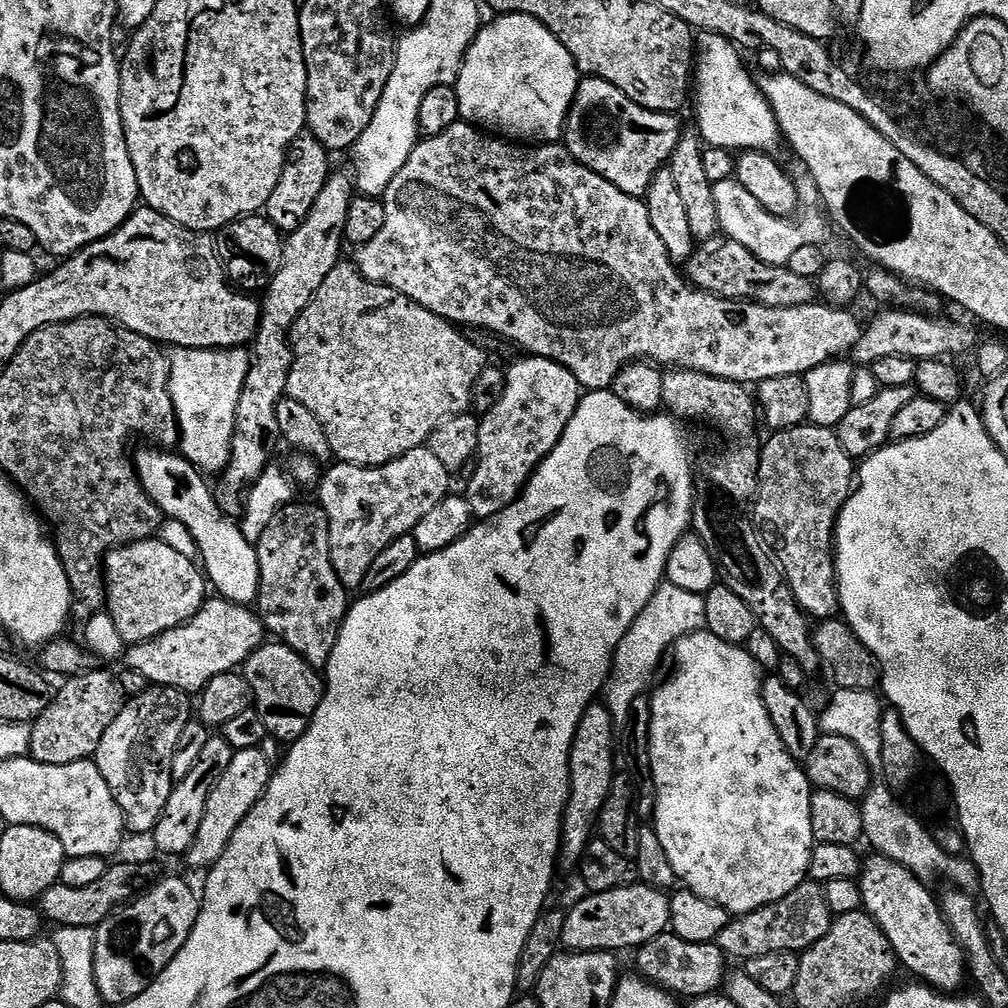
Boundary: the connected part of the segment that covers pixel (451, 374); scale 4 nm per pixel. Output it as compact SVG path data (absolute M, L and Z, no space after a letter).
M341 262L334 266L334 270L330 270L330 274L326 274L322 286L318 286L318 294L314 294L310 306L302 310L298 322L292 327L292 365L286 395L294 398L294 402L302 402L302 406L306 406L306 410L311 410L314 418L322 422L322 430L326 430L326 438L330 438L330 450L339 463L377 468L386 462L394 462L394 458L402 458L402 454L410 454L410 450L425 447L443 420L465 415L471 409L474 382L478 379L478 374L482 374L486 360L483 350L474 341L467 340L463 334L465 335L457 325L418 306L418 302L406 298L406 294L390 286L370 282L356 269L355 263Z

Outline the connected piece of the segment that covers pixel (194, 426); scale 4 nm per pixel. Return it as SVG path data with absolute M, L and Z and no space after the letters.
M177 348L170 356L170 398L180 428L179 451L197 470L223 473L228 466L242 382L252 361L249 349Z

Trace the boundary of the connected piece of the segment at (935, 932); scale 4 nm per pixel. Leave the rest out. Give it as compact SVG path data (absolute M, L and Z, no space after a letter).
M872 854L863 861L858 883L860 885L860 903L863 911L874 918L874 922L886 934L890 946L894 950L897 961L904 964L913 972L917 981L923 982L929 988L935 988L937 992L945 994L956 994L960 988L966 984L966 965L964 962L964 951L958 946L954 934L948 928L948 923L944 921L944 916L940 912L940 905L937 897L932 896L932 892L925 881L917 878L906 866L894 862L890 858L879 854Z

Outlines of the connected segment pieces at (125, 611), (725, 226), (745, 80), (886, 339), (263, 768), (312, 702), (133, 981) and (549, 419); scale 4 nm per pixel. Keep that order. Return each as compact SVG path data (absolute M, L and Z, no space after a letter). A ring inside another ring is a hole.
M161 538L113 548L104 557L106 615L114 620L118 634L128 646L156 640L194 618L205 604L204 588L206 576L197 561L178 554Z
M807 174L800 176L795 179L796 189L799 194L800 208L805 212L804 217L802 217L802 212L802 215L795 222L767 212L750 195L750 190L746 190L738 183L713 183L714 202L718 206L718 218L723 235L729 240L746 246L746 250L750 250L750 254L754 254L759 260L767 264L787 265L790 254L802 250L802 246L807 244L823 245L826 220L819 211L817 211L818 213L815 212L816 208L819 209L821 203L820 191L817 190L817 184L811 176ZM796 222L797 224L792 224Z
M700 32L695 37L694 104L696 100L698 135L709 148L775 153L775 148L782 144L782 135L774 110L740 56L741 49L724 36Z
M892 310L896 312L880 312L877 314L876 317L873 318L869 324L865 323L863 325L860 337L858 338L858 342L853 346L852 351L850 353L851 359L855 361L857 365L860 366L871 366L874 362L878 362L878 358L910 358L911 360L915 360L917 362L921 360L943 360L945 358L956 358L952 356L960 356L963 352L971 353L973 349L977 347L978 339L976 340L976 336L974 333L971 332L970 329L967 328L964 324L955 324L952 320L936 320L940 318L933 318L931 315L928 314L921 314L919 311L916 310Z
M263 747L242 750L234 754L230 766L226 766L226 774L214 786L206 802L206 814L202 818L202 826L198 826L198 834L186 854L186 861L192 868L211 869L213 864L222 858L226 846L230 846L230 838L234 838L234 830L254 810L257 802L264 797L264 791L272 780L274 764L268 761Z
M265 642L250 654L242 665L242 675L248 682L254 711L262 718L269 737L274 741L295 742L306 734L310 722L324 696L325 681L317 669L311 668L290 646ZM272 643L272 644L271 644Z
M176 876L160 880L150 888L117 908L94 930L94 978L105 1005L122 1006L138 998L138 994L145 992L162 970L166 970L194 930L202 903L197 889L195 892L186 881Z
M529 355L524 359L528 360L507 365L502 398L480 420L478 450L466 489L470 510L477 521L496 516L520 497L536 467L558 446L580 405L580 383L566 366L541 356Z

